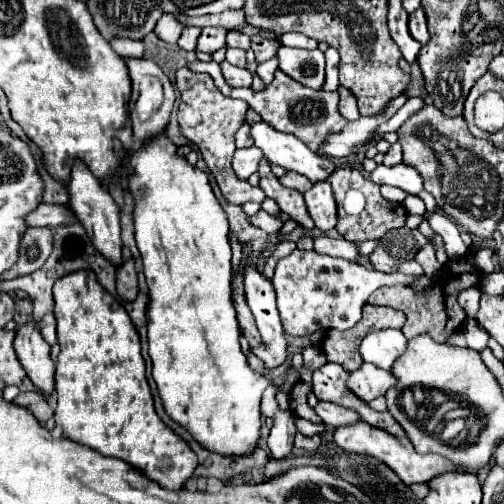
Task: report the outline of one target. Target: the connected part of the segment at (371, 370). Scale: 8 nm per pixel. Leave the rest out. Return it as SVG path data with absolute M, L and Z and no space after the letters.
M363 363L357 371L349 375L347 387L361 397L363 401L373 401L379 395L385 395L391 387L395 387L397 379L391 375L391 371L383 371L381 367L375 367L371 363Z

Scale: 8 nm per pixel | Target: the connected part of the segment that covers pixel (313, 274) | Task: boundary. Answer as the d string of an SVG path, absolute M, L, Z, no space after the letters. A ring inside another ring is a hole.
M295 249L291 255L279 259L271 279L277 291L277 309L281 313L283 329L291 335L313 335L317 329L351 329L361 319L361 309L369 295L383 285L405 285L413 277L403 273L379 273L361 263L335 259L317 251Z

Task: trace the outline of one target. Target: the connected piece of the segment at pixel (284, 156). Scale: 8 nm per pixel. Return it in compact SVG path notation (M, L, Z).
M263 121L247 123L247 125L251 127L251 137L255 141L255 147L263 151L269 163L281 165L289 171L297 171L309 177L313 183L325 181L335 171L335 165L331 159L325 159L319 153L313 153L295 135L277 131L275 127Z

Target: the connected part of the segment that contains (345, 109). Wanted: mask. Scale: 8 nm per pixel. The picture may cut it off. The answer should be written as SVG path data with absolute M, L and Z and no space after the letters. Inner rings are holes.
M339 87L337 91L339 91L339 97L341 97L341 101L339 101L339 111L341 111L341 115L343 115L347 121L355 121L357 117L361 117L361 115L359 115L359 107L357 107L357 103L355 103L355 95L351 95L351 91L347 91L345 87Z

